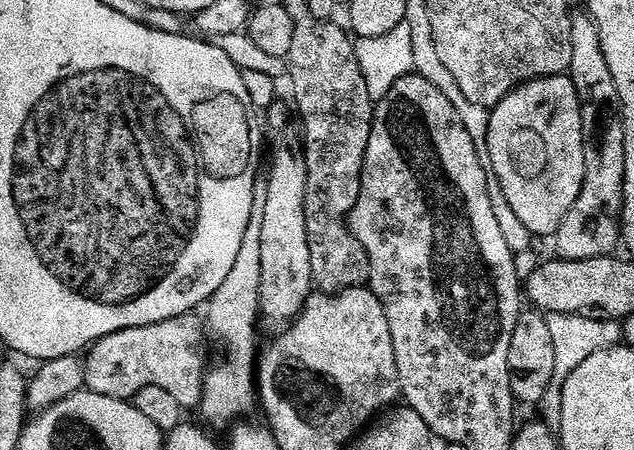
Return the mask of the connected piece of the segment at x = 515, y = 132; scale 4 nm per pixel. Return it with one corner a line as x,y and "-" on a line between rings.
570,76
541,77
537,81
529,81
514,89
500,105
490,110
490,114
487,136
489,155
493,155
490,172
501,183
501,191
505,191
505,199
509,199
509,207
513,207
517,219
521,219
536,238
550,238
558,233
565,215
569,215
573,203
577,203
577,195
581,195
585,179
583,105

